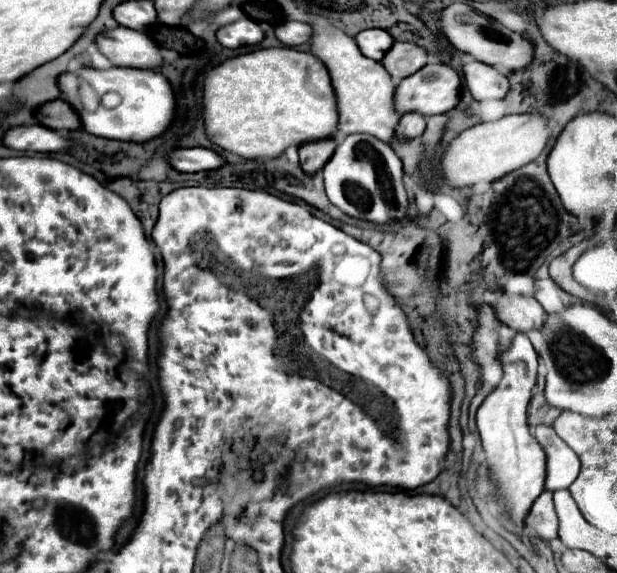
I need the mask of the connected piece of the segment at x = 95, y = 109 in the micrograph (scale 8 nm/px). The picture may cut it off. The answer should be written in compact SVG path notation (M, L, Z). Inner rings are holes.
M83 67L75 73L63 73L59 77L59 89L65 95L69 95L67 101L73 105L73 109L79 109L83 129L91 135L105 139L133 141L133 143L151 141L161 137L173 125L177 115L173 87L167 81L167 77L161 75L159 71L119 69L119 67L101 71ZM104 95L105 106L111 109L103 107Z

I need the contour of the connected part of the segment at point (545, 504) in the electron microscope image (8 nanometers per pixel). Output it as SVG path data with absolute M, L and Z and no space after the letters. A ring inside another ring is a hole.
M543 491L541 497L533 503L533 507L525 519L525 527L529 527L531 533L535 533L537 537L547 539L547 541L557 537L559 519L555 517L555 505L553 505L551 491Z

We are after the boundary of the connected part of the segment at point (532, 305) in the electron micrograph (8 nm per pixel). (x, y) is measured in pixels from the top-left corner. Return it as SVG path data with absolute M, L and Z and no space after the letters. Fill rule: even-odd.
M497 293L495 313L507 327L519 333L539 331L547 317L545 309L539 305L537 299L507 293Z

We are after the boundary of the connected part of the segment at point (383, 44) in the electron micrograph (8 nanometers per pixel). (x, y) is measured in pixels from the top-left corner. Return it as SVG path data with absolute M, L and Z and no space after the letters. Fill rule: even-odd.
M365 29L355 37L361 53L373 61L381 61L393 45L393 37L383 29Z

